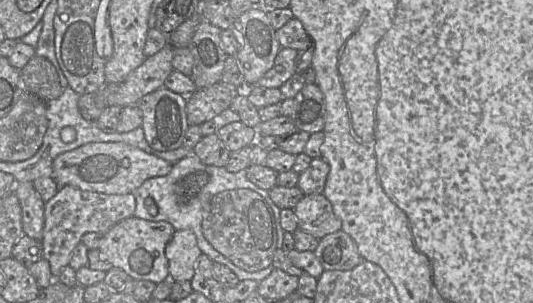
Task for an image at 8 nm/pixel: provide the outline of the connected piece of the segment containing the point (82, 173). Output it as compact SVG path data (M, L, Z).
M91 142L58 155L52 177L59 186L104 194L133 193L144 181L167 175L174 163L122 142Z

